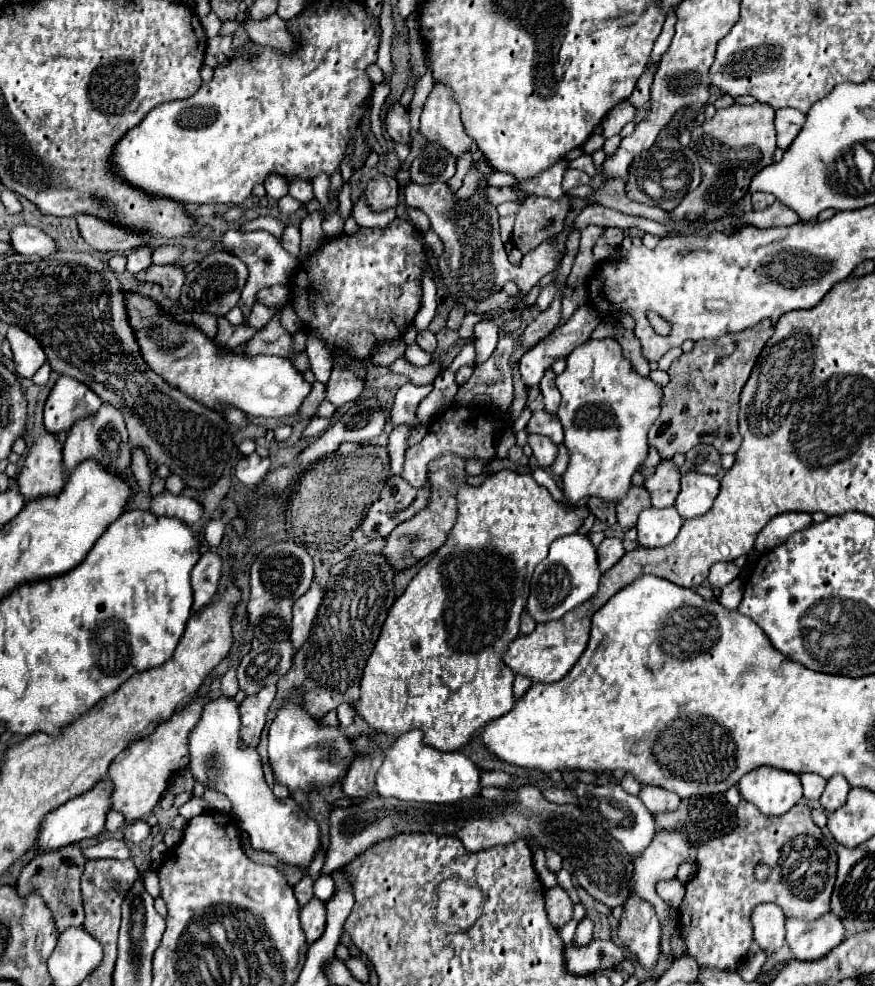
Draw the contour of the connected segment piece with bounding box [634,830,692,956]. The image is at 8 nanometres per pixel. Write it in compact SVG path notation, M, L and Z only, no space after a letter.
M666 830L666 832L656 832L650 848L646 848L646 852L642 852L642 856L634 858L634 894L648 900L660 920L662 920L662 954L670 956L672 954L672 946L670 946L670 938L672 938L672 932L674 932L674 926L666 926L666 918L668 918L668 904L660 904L660 896L656 896L656 882L658 880L670 880L676 876L678 872L678 866L688 860L692 856L692 850L690 850L690 842L686 840L686 836L682 836L682 832L672 832L672 830Z

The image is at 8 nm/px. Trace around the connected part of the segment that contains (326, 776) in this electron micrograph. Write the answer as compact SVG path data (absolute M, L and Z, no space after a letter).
M294 690L280 708L276 720L268 732L270 744L268 754L274 768L274 776L280 784L286 784L290 792L294 790L320 790L322 786L334 784L344 776L348 764L356 758L354 744L340 734L340 728L322 728L302 706L300 690Z

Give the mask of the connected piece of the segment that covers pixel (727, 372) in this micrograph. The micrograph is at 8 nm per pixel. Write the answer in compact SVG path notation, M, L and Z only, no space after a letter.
M774 322L760 324L742 332L726 334L718 340L698 340L690 352L676 358L668 370L670 382L664 386L660 416L650 426L648 444L654 446L662 460L674 454L686 454L696 444L712 444L720 454L736 454L740 448L738 400L758 354L774 334Z

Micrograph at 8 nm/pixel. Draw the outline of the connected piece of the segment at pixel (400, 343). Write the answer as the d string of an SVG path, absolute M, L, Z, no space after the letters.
M396 340L396 342L386 342L386 344L380 344L380 348L376 350L376 354L372 356L376 364L382 364L382 366L388 366L392 364L396 358L400 358L404 354L404 340Z

